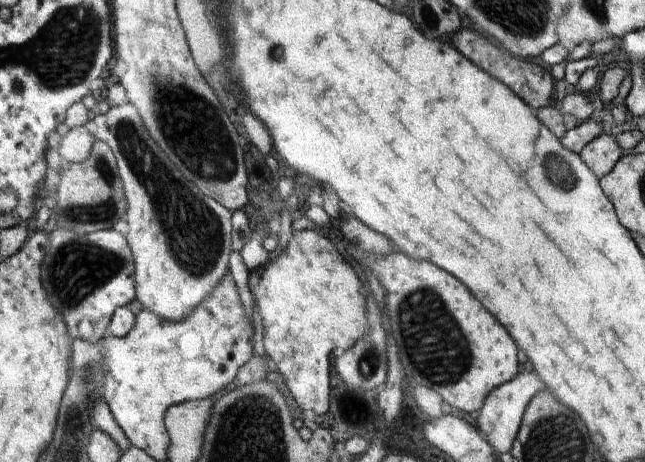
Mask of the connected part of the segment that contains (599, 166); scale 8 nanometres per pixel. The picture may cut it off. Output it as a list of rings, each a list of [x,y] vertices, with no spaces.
[[[602,134],[586,144],[579,155],[592,172],[600,178],[607,175],[625,153],[627,152],[618,146],[615,135]]]

